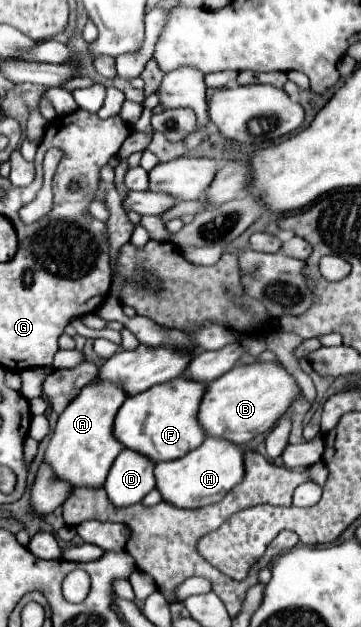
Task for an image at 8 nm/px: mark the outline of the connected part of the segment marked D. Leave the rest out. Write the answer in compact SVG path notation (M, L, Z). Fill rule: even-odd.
M125 448L113 462L103 486L111 504L117 508L139 504L155 488L153 468L149 458Z

